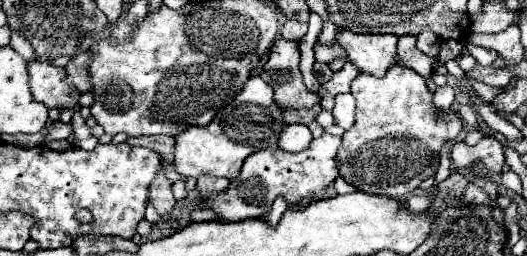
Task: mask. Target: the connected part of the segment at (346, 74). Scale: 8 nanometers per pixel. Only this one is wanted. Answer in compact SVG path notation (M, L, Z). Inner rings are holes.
M345 63L345 67L341 71L337 71L333 75L331 81L327 81L325 85L319 87L319 97L325 97L325 95L339 95L339 93L349 93L349 87L351 87L351 81L357 77L357 69L355 65L351 63Z

